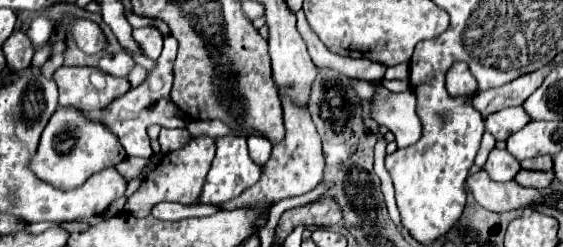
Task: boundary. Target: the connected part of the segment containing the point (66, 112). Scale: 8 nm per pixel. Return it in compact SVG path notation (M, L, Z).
M58 108L40 136L40 144L30 160L30 168L38 180L44 180L60 190L72 190L78 188L78 184L84 184L84 180L88 180L92 174L115 166L126 157L118 138L112 136L100 122L84 118L76 108Z

